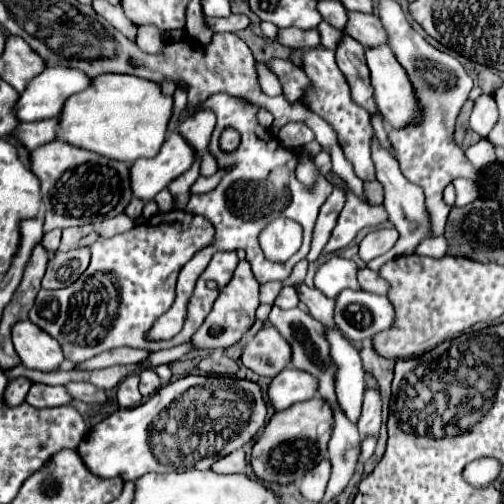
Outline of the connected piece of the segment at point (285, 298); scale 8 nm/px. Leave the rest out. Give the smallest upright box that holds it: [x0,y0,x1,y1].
[274,286,300,308]

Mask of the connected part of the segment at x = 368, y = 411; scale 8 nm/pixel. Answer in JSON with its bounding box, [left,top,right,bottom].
[358,388,382,436]

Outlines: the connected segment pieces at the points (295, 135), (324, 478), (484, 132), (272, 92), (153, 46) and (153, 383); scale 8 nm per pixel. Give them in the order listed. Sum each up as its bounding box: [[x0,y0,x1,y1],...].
[[278,122,314,150],[300,460,332,502],[470,94,498,138],[258,62,282,96],[136,26,166,54],[140,370,160,398]]

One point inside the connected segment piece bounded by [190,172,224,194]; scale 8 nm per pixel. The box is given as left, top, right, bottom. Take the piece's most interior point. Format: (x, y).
(202, 185)

